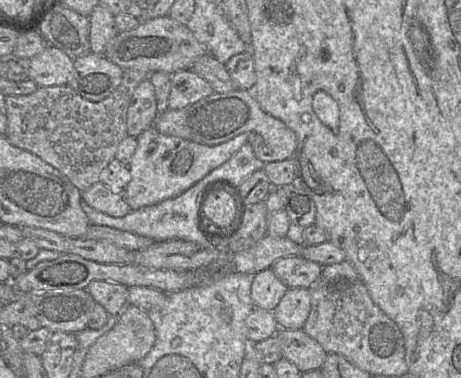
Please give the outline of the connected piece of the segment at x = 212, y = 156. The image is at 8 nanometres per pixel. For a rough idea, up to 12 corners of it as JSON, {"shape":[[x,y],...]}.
{"shape":[[151,126],[136,139],[131,210],[180,195],[247,143],[208,146]]}

